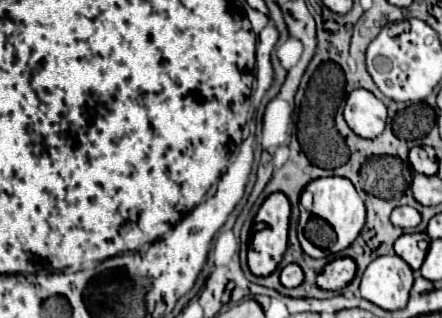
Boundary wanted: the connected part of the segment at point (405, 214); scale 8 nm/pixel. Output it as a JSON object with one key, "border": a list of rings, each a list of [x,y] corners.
{"border":[[[404,205],[404,207],[396,207],[394,211],[392,211],[392,223],[396,225],[396,227],[402,227],[402,229],[414,229],[414,227],[418,227],[418,223],[422,221],[422,217],[420,217],[420,213],[414,209],[414,207],[408,207],[408,205]]]}

